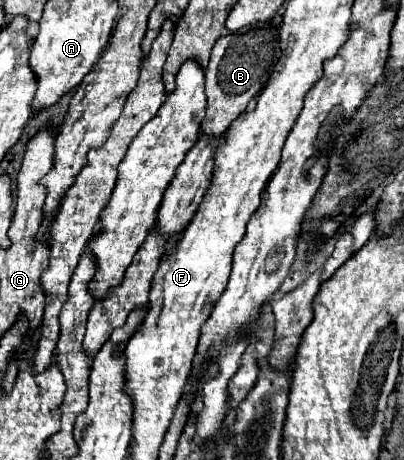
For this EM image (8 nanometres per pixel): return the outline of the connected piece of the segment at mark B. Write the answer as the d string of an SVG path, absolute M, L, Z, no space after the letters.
M270 23L264 27L254 27L248 31L236 31L222 35L212 49L208 67L206 67L206 117L202 121L202 133L222 135L230 123L246 109L250 99L262 91L274 65L280 59L280 29Z

